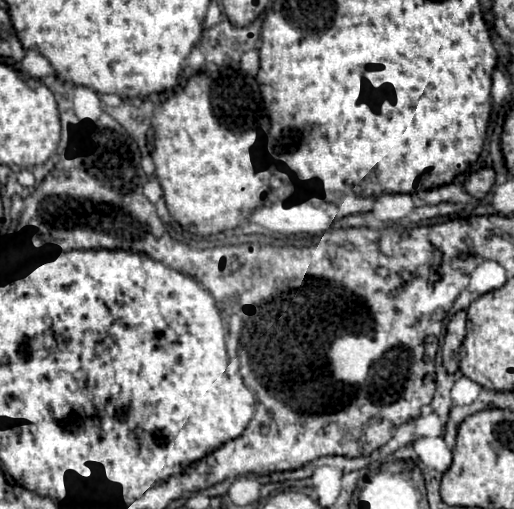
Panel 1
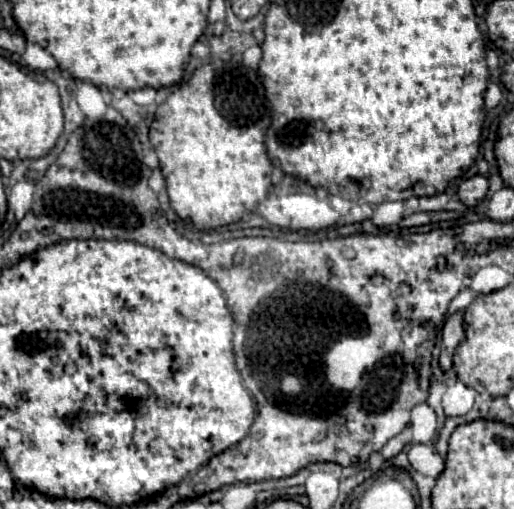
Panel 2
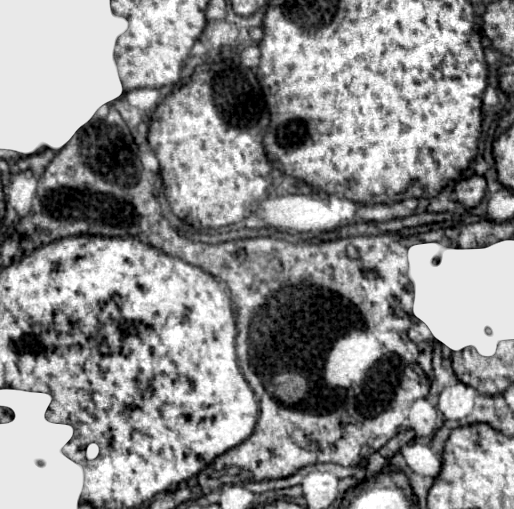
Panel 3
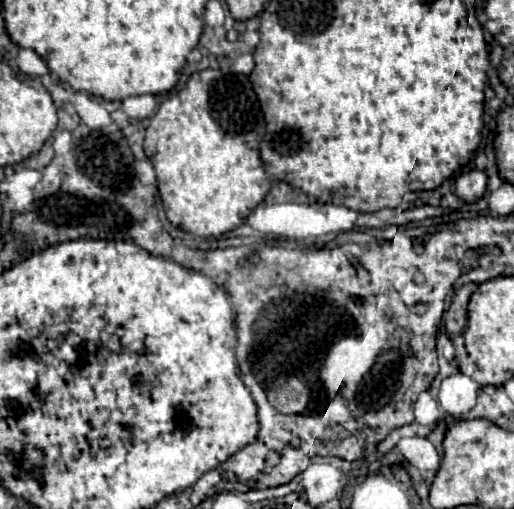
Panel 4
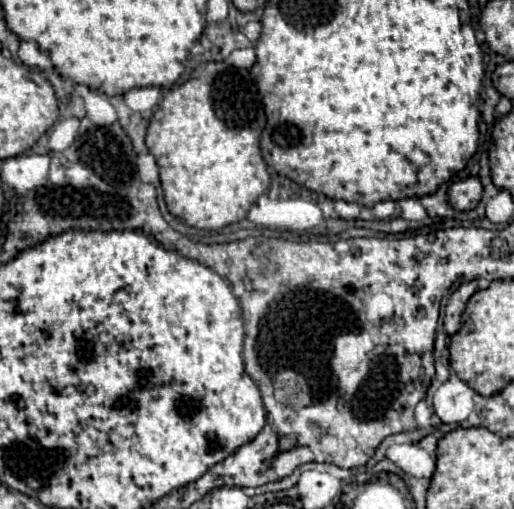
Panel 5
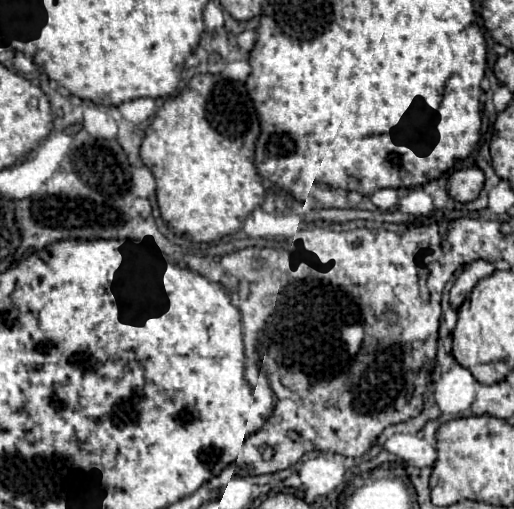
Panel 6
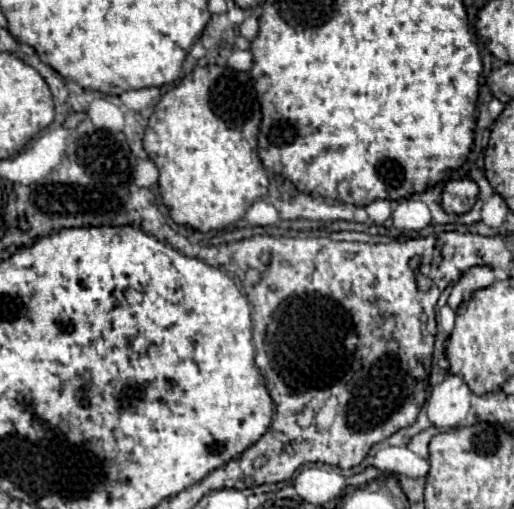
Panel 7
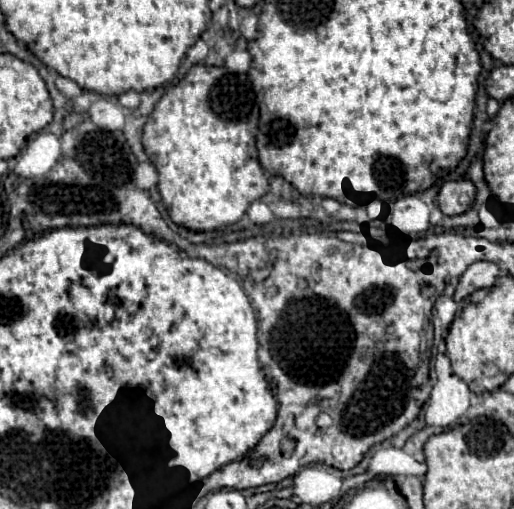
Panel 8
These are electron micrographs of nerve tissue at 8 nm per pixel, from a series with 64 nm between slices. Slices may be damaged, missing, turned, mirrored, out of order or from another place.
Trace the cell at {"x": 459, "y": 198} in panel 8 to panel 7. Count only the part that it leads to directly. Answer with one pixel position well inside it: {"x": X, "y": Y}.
{"x": 458, "y": 197}

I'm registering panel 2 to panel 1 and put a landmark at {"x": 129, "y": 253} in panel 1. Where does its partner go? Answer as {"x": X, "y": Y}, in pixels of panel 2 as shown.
{"x": 133, "y": 246}

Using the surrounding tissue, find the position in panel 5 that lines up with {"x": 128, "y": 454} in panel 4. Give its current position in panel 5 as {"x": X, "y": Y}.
{"x": 131, "y": 447}

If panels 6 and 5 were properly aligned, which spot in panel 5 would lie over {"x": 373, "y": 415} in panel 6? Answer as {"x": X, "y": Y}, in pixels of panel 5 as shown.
{"x": 369, "y": 426}

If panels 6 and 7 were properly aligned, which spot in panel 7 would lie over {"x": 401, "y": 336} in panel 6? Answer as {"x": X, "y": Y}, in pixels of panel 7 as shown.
{"x": 397, "y": 347}

